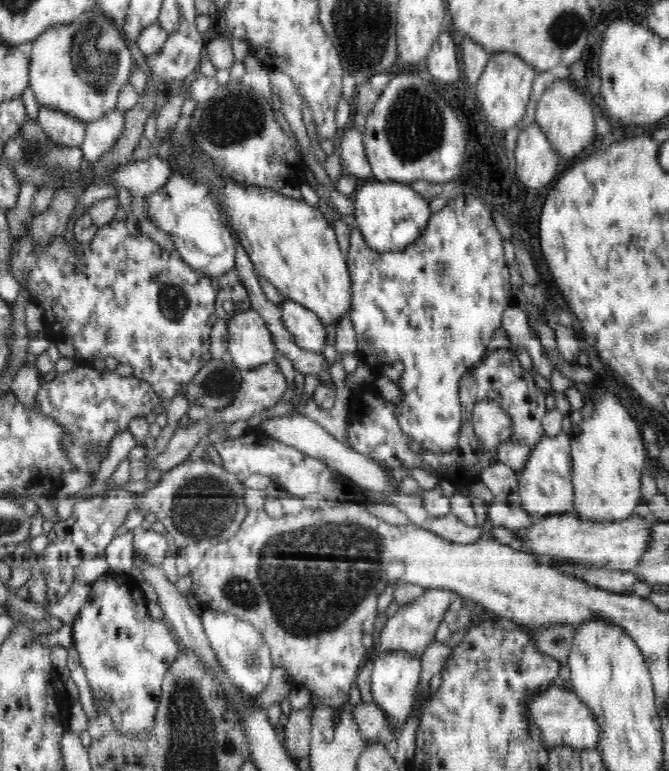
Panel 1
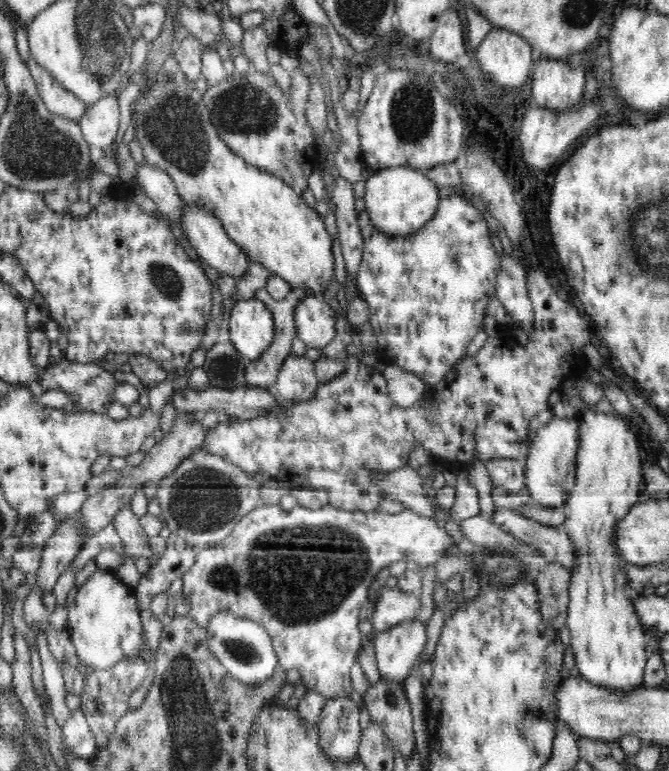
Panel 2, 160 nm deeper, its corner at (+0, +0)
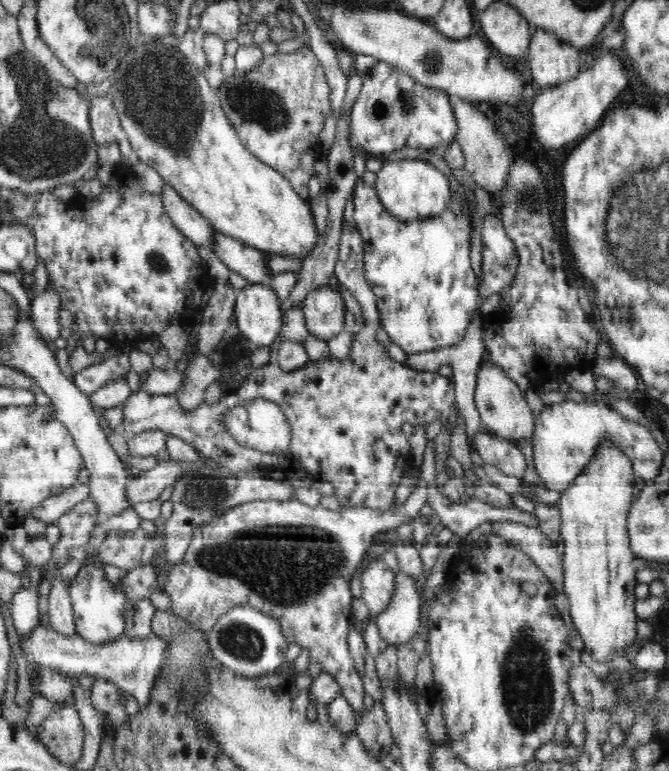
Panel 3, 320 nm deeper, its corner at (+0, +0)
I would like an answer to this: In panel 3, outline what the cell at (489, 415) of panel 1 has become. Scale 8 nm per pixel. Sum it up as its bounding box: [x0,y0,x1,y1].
[472,430,527,480]

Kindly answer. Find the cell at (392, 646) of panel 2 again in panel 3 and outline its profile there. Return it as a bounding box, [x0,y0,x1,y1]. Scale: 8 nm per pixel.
[376,572,420,648]

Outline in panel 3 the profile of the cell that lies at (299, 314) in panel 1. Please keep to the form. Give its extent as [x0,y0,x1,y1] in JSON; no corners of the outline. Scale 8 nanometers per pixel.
[302,285,346,341]

